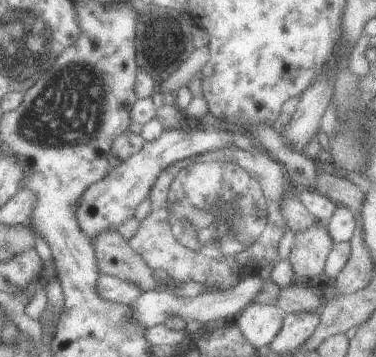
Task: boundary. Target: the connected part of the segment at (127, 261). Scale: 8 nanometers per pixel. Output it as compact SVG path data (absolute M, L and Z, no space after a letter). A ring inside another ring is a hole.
M101 231L93 237L92 241L93 253L95 261L97 261L97 269L100 274L112 275L119 279L127 279L131 283L135 283L139 287L139 291L155 290L155 291L171 291L171 287L175 283L181 281L173 281L171 277L167 277L166 282L157 281L153 276L153 270L149 269L149 265L145 265L138 253L133 253L130 245L124 237L121 237L116 231Z

